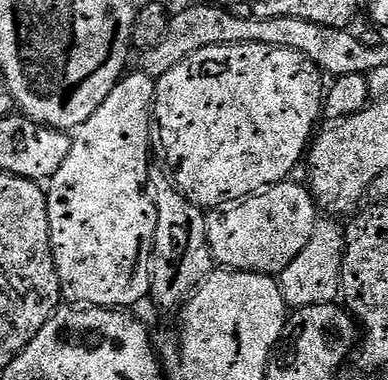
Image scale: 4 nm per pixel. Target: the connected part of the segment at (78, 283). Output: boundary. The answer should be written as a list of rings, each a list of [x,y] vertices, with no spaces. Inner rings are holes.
[[[136,71],[128,72],[120,77],[118,83],[109,91],[109,99],[97,107],[84,125],[74,130],[71,150],[65,163],[61,163],[61,171],[53,175],[46,186],[47,210],[49,211],[49,231],[51,232],[51,254],[55,257],[55,270],[59,276],[59,292],[62,300],[71,307],[94,307],[96,309],[122,309],[130,310],[131,305],[138,301],[147,301],[151,292],[151,251],[150,246],[155,243],[157,235],[157,215],[159,210],[153,197],[147,194],[147,160],[153,157],[153,110],[155,108],[155,82],[156,78],[149,74]]]

